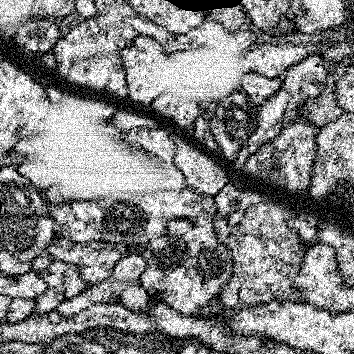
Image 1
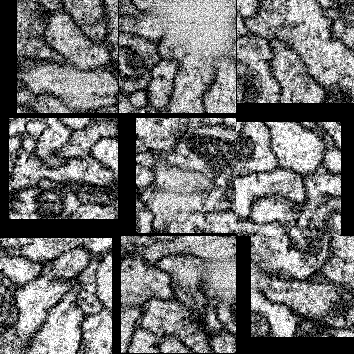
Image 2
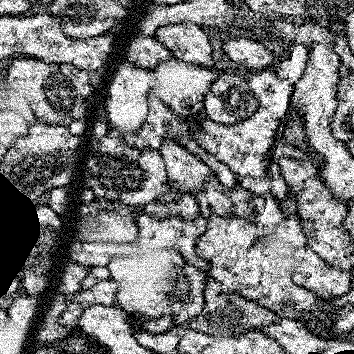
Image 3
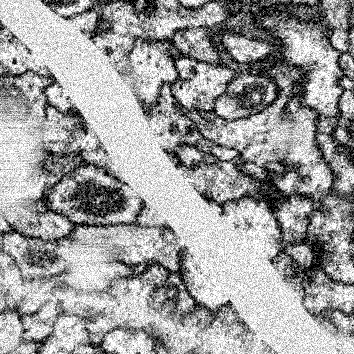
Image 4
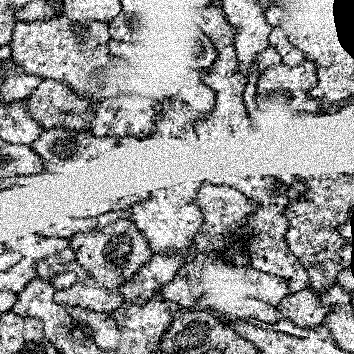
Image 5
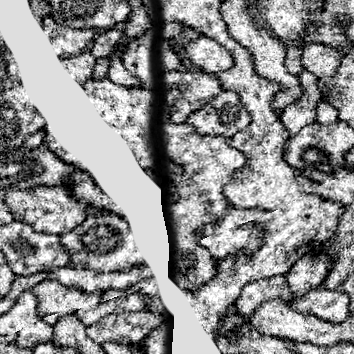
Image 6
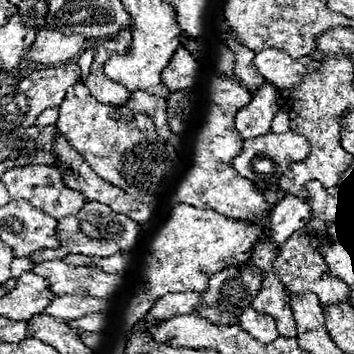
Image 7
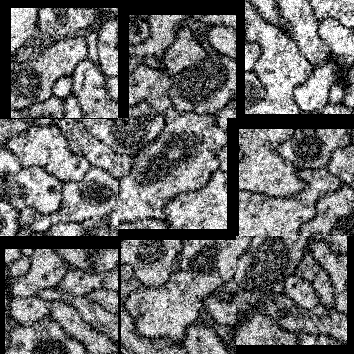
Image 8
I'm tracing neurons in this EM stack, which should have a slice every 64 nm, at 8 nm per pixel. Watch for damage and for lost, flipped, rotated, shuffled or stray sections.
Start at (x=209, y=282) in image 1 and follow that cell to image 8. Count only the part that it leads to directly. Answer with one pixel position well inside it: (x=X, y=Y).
(x=156, y=256)

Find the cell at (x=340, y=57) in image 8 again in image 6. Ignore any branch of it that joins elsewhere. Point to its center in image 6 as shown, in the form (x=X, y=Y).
(x=323, y=61)

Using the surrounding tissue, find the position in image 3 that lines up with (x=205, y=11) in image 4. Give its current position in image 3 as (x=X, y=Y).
(x=192, y=8)

